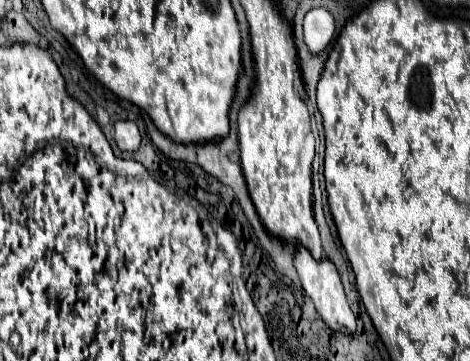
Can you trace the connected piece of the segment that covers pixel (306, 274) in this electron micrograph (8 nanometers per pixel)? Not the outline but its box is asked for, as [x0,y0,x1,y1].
[295,247,355,335]

